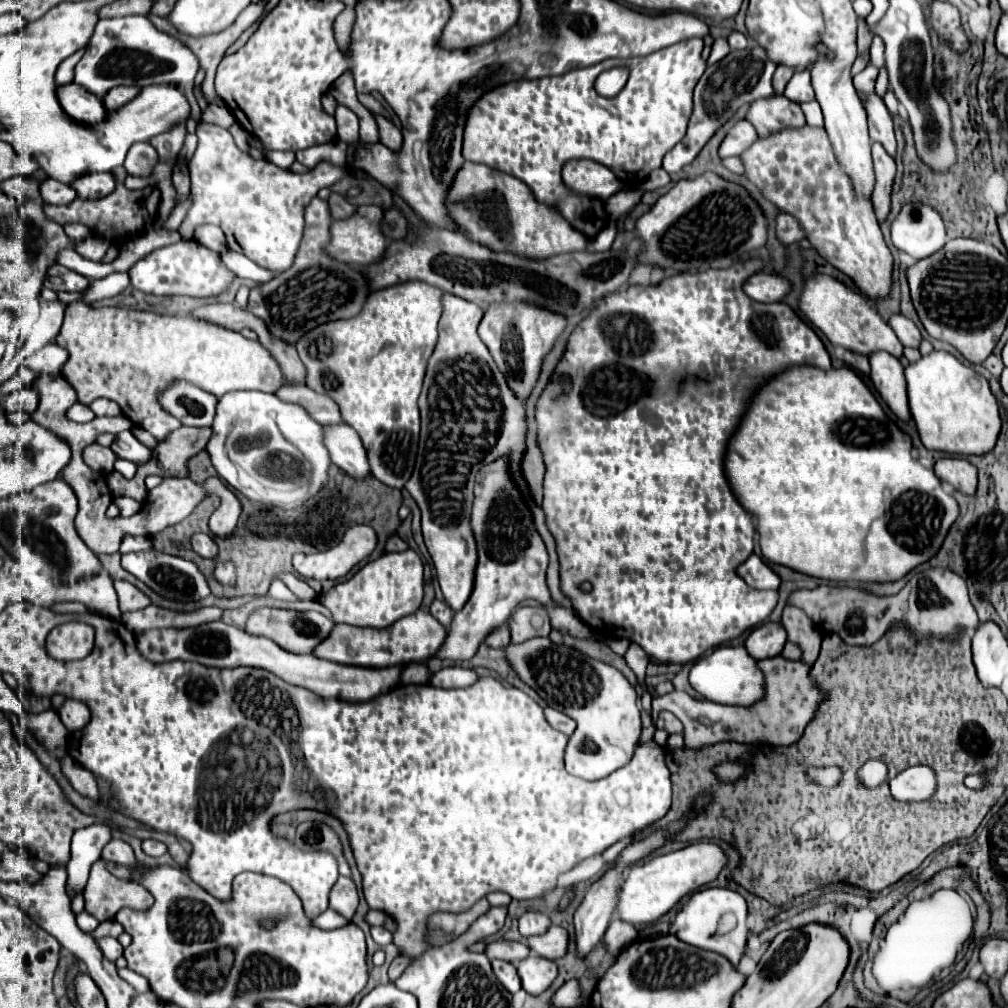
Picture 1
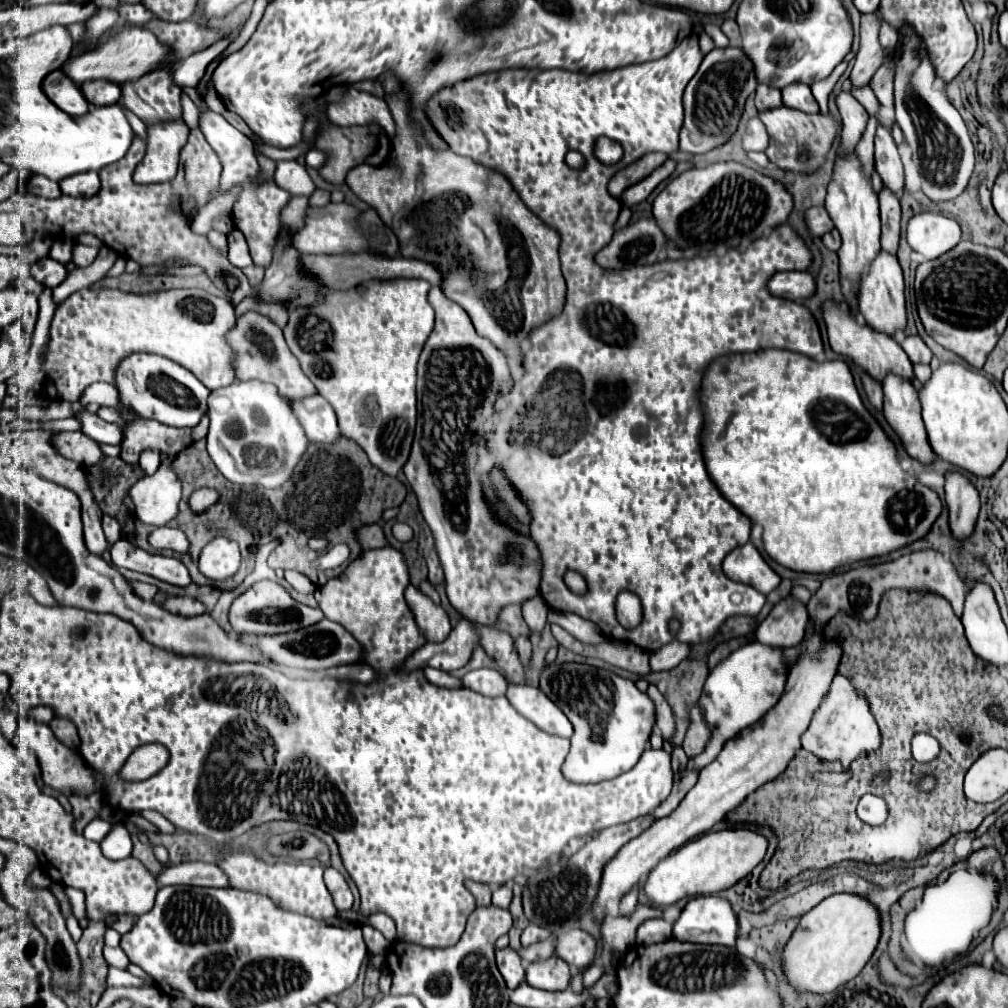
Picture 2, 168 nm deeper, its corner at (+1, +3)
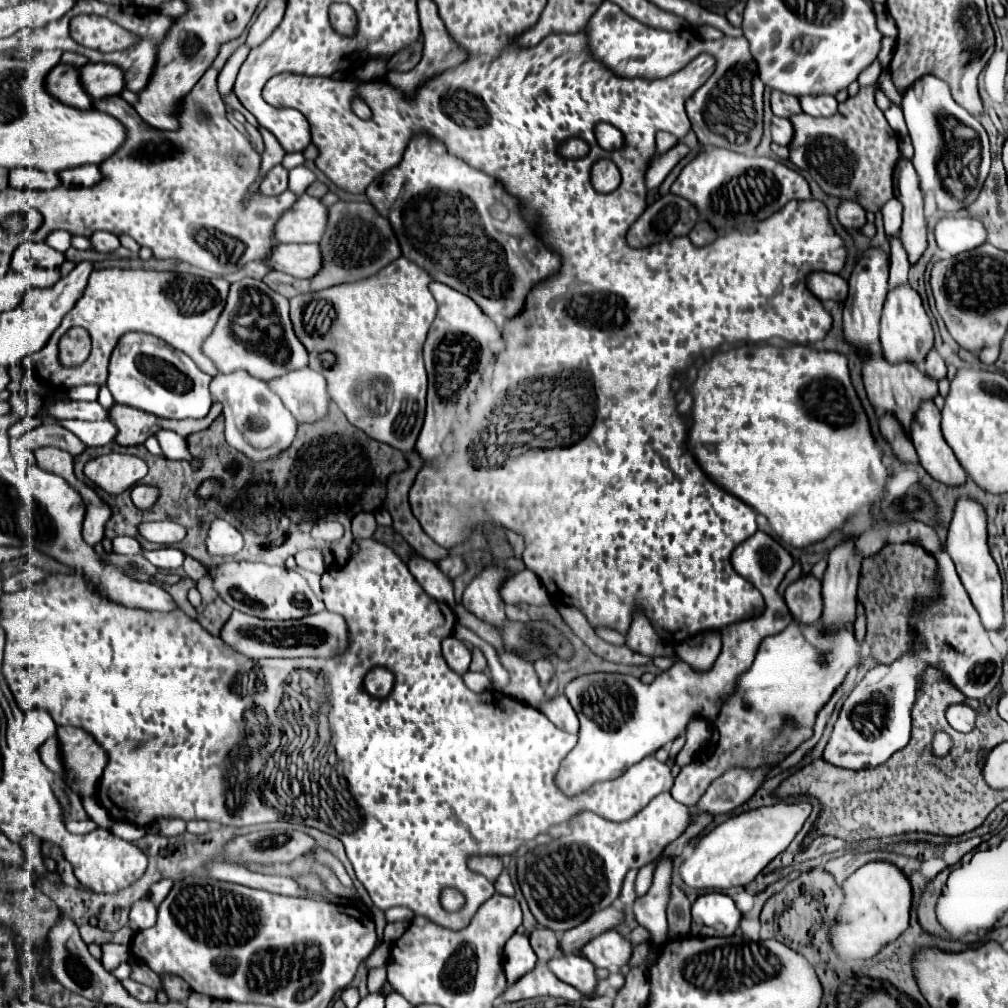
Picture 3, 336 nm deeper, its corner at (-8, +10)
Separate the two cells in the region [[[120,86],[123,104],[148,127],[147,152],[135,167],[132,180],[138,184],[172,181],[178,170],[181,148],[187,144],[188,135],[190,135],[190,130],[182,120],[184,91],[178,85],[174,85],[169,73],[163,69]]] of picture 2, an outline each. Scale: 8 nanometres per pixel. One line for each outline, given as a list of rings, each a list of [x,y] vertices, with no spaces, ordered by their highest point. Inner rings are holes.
[[[166,70],[149,73],[121,86],[122,102],[149,128],[182,120],[182,93]]]
[[[183,120],[157,124],[147,129],[147,152],[135,167],[132,180],[138,184],[163,183],[176,177],[181,148],[190,130]]]

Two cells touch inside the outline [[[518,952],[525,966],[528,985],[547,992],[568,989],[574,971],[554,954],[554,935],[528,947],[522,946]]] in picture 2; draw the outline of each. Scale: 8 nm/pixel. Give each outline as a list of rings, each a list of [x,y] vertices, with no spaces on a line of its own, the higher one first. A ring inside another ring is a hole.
[[[554,935],[544,941],[532,943],[528,947],[522,946],[518,952],[524,966],[530,965],[534,961],[549,959],[554,955]]]
[[[554,954],[549,959],[534,961],[526,965],[525,981],[535,989],[559,992],[568,989],[573,973],[571,966]]]

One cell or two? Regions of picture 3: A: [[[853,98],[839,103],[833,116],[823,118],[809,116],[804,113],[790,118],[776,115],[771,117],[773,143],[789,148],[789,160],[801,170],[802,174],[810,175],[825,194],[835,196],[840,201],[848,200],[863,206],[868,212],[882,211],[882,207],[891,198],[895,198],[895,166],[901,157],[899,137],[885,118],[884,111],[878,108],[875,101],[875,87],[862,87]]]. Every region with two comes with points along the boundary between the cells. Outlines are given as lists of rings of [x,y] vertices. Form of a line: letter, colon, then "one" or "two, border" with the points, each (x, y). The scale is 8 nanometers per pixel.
A: two, border (789, 118), (793, 128), (793, 137), (786, 146)

